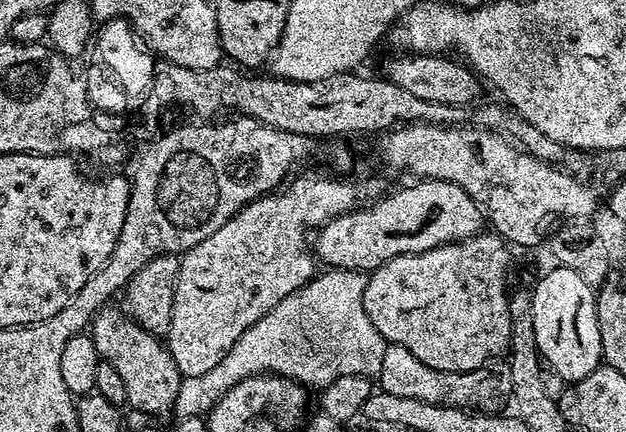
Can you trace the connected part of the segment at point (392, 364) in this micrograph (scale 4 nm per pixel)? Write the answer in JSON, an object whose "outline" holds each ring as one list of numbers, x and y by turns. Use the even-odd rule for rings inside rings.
{"outline":[[389,343,383,347,381,364,376,375,379,389,392,394,392,396,411,397,412,400,422,400,434,403,437,406,460,407,474,412,495,411,502,398,504,388,496,375,487,367,468,372,444,372,429,368,402,345]]}

